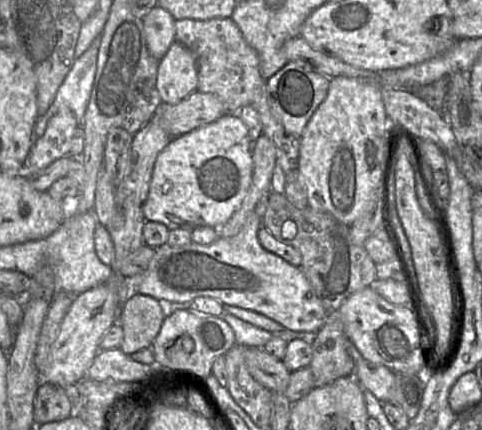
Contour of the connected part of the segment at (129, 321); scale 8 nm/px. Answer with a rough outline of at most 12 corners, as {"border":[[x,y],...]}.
{"border":[[132,292],[122,303],[120,349],[150,347],[167,315],[157,299]]}

